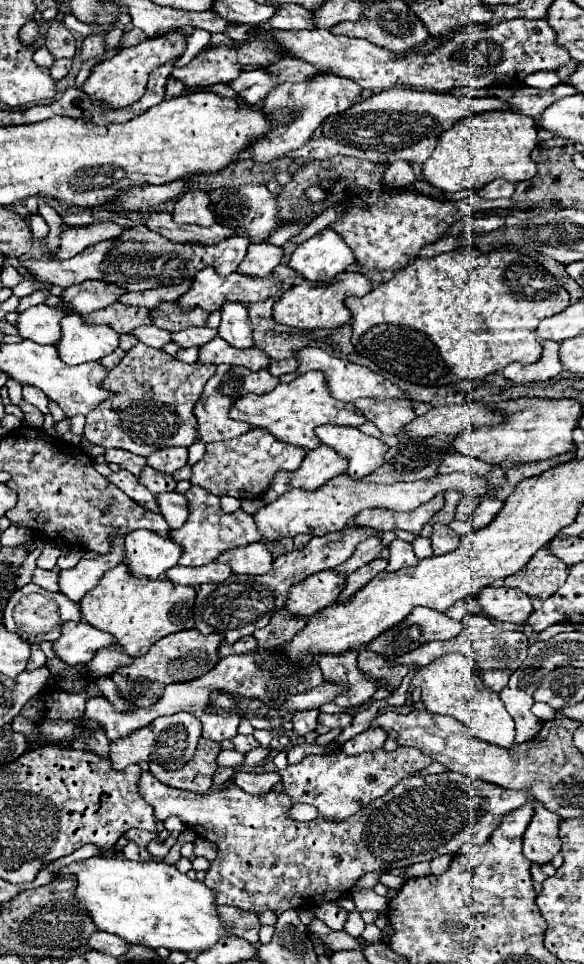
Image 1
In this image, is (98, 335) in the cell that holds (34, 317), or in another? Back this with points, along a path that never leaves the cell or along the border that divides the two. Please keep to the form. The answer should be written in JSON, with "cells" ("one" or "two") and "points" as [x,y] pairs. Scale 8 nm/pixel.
{"cells":"two","points":[[56,345],[57,342],[59,342],[59,340],[61,339],[60,323],[61,320],[66,316],[66,312]]}

